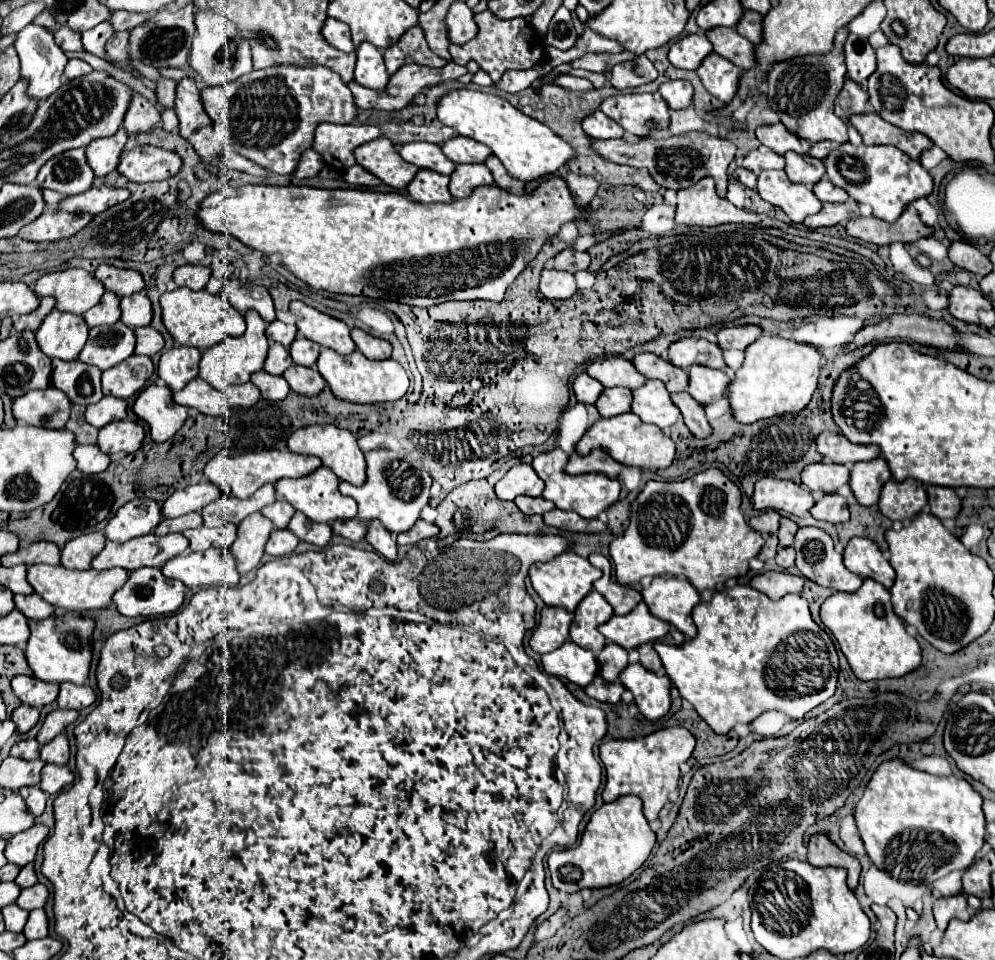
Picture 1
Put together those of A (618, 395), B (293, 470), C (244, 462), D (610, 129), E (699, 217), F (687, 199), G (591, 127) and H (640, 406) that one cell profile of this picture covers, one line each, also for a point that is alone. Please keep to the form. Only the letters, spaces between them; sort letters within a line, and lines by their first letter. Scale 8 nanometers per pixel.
A
B C
D G
E F
H

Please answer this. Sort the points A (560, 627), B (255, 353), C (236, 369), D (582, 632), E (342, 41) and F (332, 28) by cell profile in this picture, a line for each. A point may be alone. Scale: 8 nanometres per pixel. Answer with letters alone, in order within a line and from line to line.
A
B C
D
E F

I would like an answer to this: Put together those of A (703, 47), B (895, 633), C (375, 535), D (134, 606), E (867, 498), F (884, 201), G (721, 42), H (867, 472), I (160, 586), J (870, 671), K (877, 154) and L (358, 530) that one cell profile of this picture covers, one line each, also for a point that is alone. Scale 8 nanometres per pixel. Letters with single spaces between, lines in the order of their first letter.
A
B J
C
D I
E H
F K
G
L

